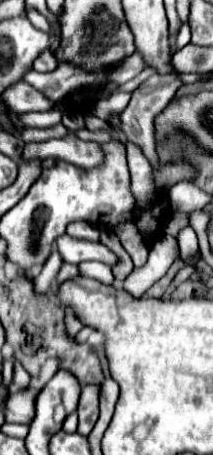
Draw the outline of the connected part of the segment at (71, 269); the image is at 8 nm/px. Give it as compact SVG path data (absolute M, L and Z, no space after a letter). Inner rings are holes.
M64 263L62 269L60 269L60 273L58 273L58 277L56 277L56 283L52 285L52 293L56 293L56 285L58 283L62 283L62 281L66 281L70 277L76 277L76 275L78 275L78 267L72 265L72 263Z

